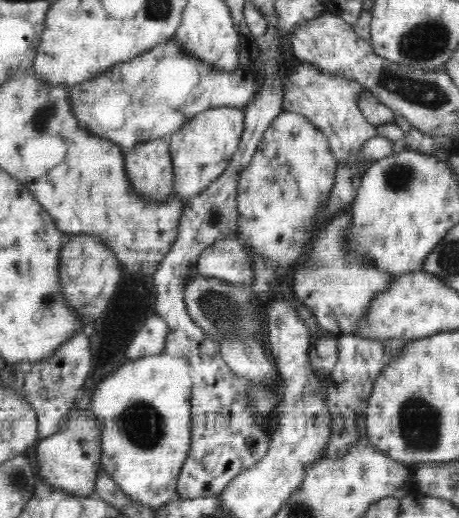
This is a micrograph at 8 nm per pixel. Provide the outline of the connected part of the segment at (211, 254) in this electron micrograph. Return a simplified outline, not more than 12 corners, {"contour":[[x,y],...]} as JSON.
{"contour":[[238,234],[201,252],[193,273],[251,289],[251,256]]}

